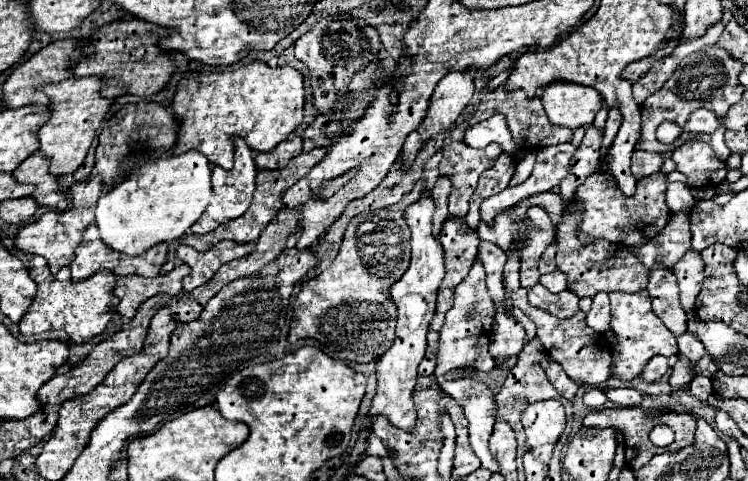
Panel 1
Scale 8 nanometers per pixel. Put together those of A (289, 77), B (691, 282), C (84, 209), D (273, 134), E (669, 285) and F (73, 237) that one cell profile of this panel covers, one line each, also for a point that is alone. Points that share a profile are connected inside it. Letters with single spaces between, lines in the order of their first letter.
A D
B
C F
E

